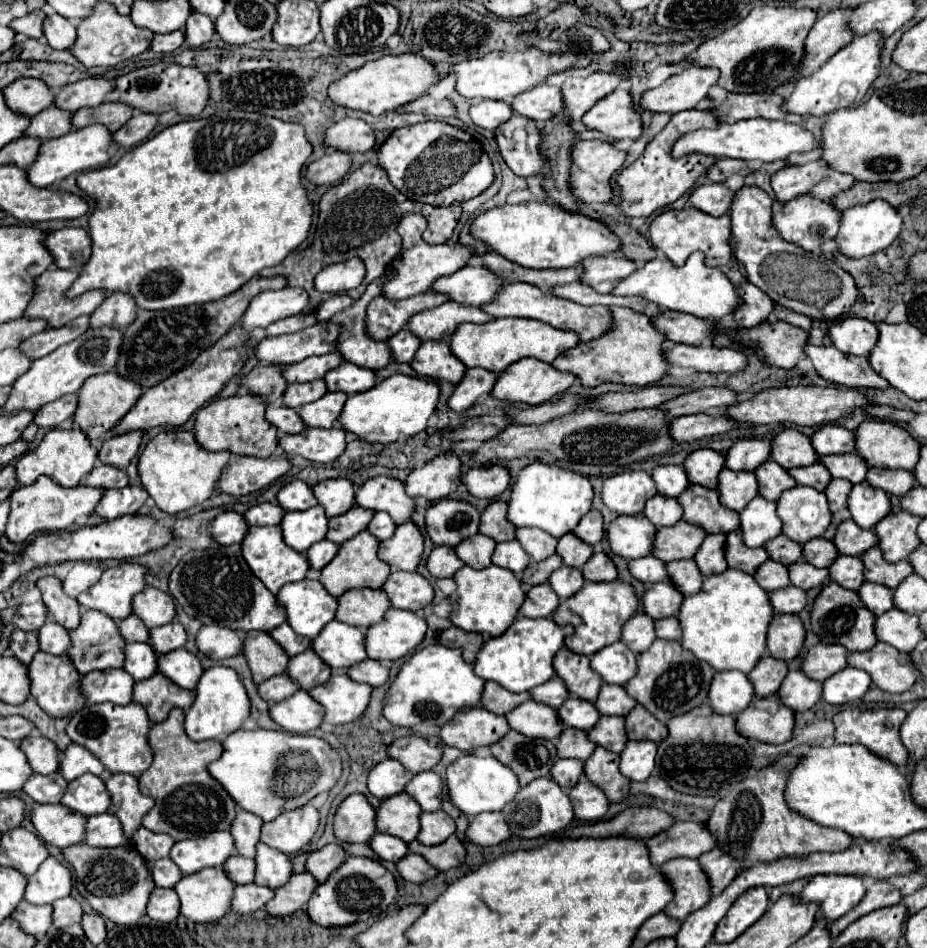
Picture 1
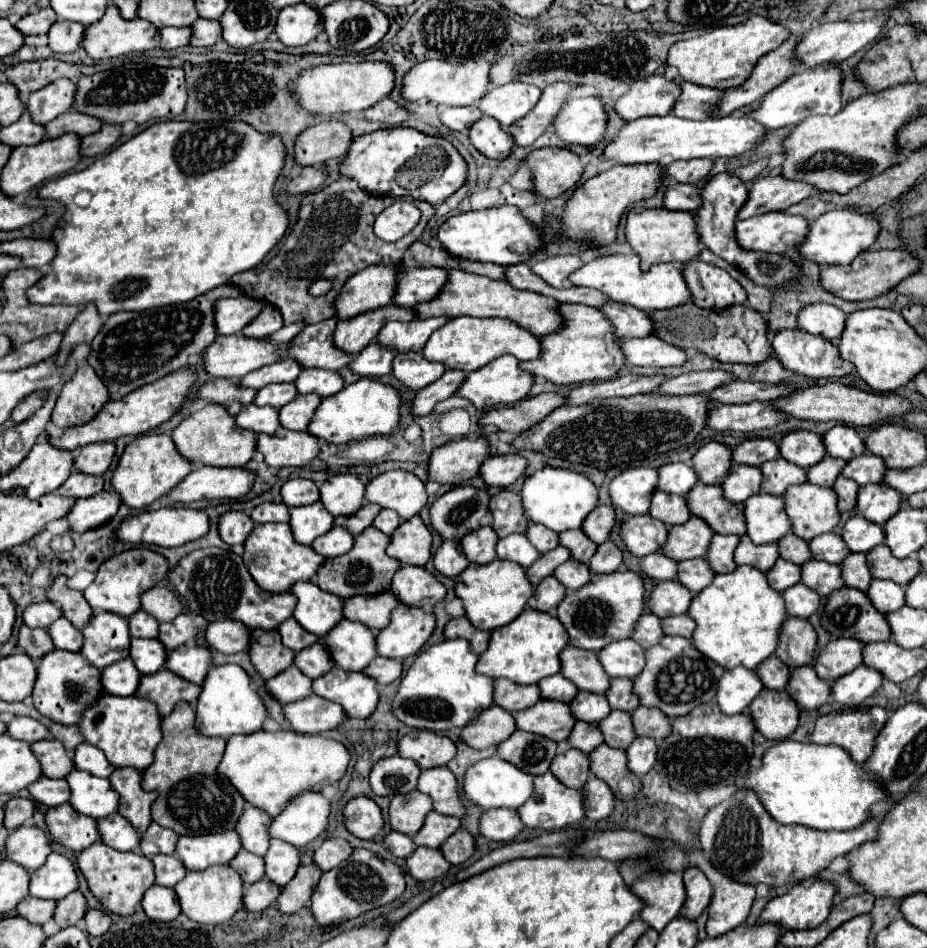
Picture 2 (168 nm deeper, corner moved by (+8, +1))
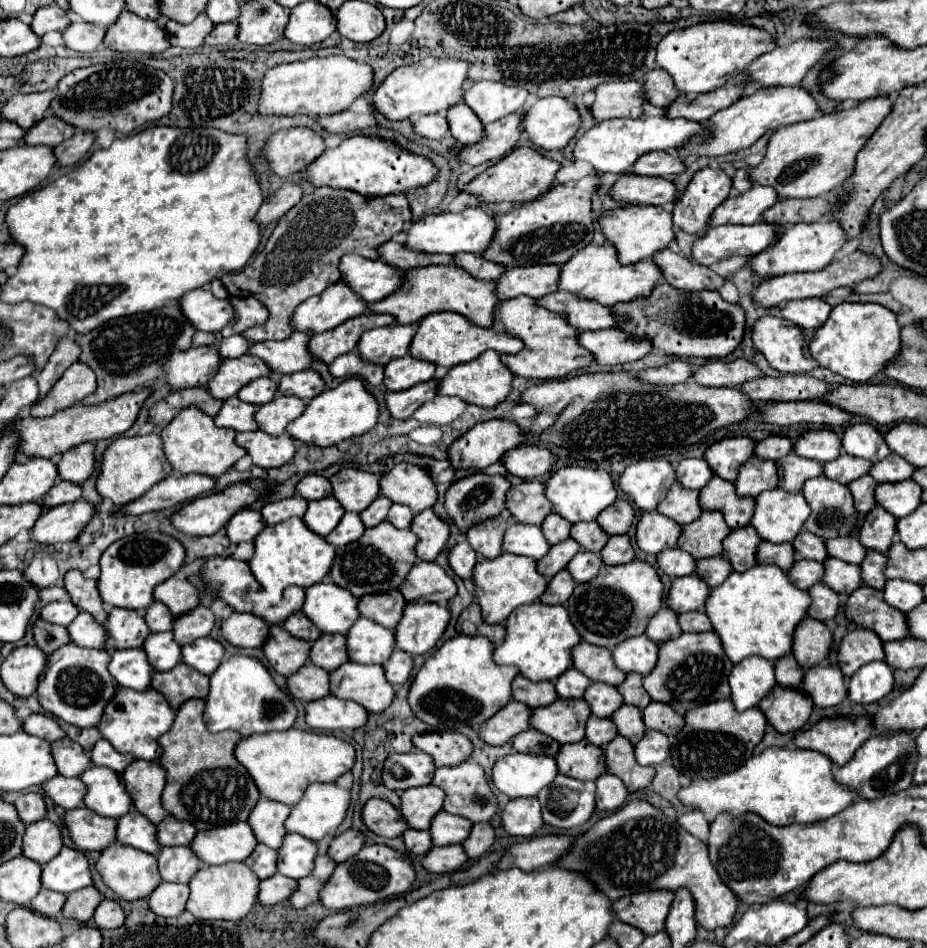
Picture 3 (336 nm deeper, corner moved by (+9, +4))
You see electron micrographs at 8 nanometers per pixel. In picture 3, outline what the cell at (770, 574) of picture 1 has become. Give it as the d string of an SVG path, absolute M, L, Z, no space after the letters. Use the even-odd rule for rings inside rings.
M798 560L788 570L788 576L790 576L792 584L796 584L802 590L808 590L808 588L812 588L812 584L822 582L824 564L822 562L814 562L814 560Z

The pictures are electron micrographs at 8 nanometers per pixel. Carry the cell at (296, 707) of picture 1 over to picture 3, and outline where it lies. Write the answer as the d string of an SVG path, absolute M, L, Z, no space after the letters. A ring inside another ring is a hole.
M330 694L306 704L306 722L312 730L320 732L350 732L368 722L368 712L352 700L340 700Z

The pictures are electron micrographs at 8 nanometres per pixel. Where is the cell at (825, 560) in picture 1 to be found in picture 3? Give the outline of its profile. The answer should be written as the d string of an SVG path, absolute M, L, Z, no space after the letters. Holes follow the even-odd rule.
M840 536L834 540L826 540L826 548L832 558L844 560L848 564L860 564L868 552L856 536Z

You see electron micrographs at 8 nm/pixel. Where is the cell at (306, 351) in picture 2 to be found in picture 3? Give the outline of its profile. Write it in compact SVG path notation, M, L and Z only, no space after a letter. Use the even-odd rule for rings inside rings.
M294 332L290 338L280 342L258 342L248 348L246 354L256 356L268 364L270 372L276 376L292 374L304 368L310 368L312 354L308 352L308 340L306 332Z

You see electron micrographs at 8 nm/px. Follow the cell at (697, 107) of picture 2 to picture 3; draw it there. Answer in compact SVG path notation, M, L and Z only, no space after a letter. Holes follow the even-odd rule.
M654 68L652 72L644 74L642 78L646 100L658 108L670 106L670 102L678 96L678 90L672 84L672 78L662 68Z

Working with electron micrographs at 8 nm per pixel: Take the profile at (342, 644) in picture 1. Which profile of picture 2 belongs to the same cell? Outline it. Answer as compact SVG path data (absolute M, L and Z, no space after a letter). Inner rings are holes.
M341 619L325 639L319 639L333 663L345 671L361 671L375 659L375 633L363 623Z

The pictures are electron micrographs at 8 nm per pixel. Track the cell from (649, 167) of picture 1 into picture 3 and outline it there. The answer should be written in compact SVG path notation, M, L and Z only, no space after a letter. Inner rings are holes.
M594 174L580 178L576 182L554 184L548 192L536 200L522 204L520 208L510 208L504 214L494 216L496 236L492 238L490 248L482 252L486 260L502 264L506 268L514 266L532 266L532 264L564 264L578 250L586 248L592 240L592 194L596 190L598 178Z

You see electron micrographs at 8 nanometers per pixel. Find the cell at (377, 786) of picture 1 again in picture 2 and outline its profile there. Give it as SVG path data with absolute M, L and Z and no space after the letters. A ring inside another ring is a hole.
M393 755L393 757L385 757L373 765L369 783L371 783L371 789L375 795L391 797L397 793L413 791L417 785L419 773L421 773L421 769L411 759Z

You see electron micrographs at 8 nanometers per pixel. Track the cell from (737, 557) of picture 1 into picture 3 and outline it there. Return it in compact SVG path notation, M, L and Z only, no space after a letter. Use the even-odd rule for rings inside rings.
M762 542L758 546L758 564L776 564L782 570L790 570L794 562L796 562L796 550L792 548L790 542L784 544Z

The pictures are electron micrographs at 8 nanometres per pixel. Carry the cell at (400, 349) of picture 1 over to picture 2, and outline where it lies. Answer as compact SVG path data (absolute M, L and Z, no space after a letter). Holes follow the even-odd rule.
M373 341L361 353L357 353L349 367L363 377L383 377L391 373L391 363L395 357L395 351L389 351L389 347L377 347L377 341Z

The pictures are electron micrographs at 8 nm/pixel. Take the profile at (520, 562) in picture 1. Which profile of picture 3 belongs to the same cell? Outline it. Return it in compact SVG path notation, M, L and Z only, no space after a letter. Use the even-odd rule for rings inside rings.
M512 524L504 536L504 552L530 556L540 560L548 552L550 544L536 524Z

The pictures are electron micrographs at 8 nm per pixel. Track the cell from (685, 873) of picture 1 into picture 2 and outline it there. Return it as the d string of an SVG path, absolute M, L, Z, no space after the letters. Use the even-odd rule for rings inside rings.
M651 869L645 875L641 875L631 885L631 889L645 901L639 919L649 923L655 931L663 931L663 927L679 915L687 899L683 871Z

